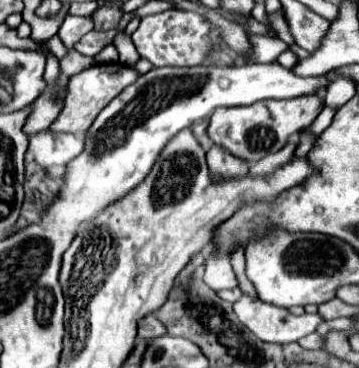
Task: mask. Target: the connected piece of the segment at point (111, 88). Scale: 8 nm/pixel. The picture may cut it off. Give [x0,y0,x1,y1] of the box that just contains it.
[49,63,139,133]

